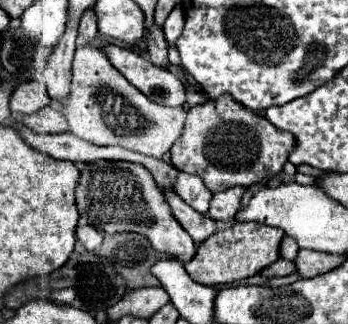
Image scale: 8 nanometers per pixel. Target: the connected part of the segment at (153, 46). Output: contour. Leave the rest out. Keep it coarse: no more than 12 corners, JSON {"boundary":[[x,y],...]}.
{"boundary":[[148,27],[146,51],[154,65],[168,61],[168,43],[162,27]]}

